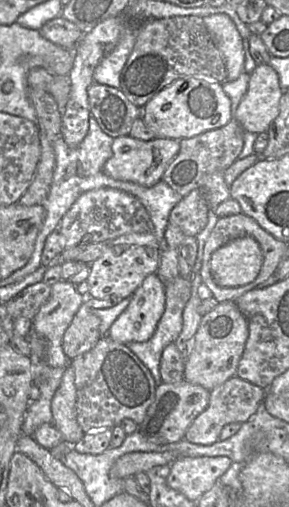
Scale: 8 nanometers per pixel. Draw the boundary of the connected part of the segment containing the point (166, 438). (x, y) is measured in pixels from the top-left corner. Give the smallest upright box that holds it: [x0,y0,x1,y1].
[138,380,210,445]

